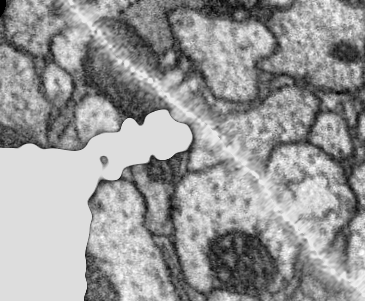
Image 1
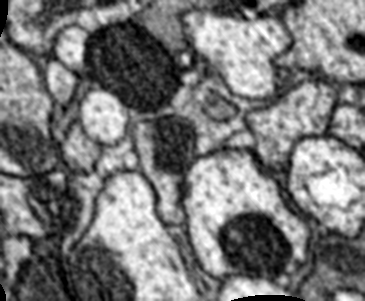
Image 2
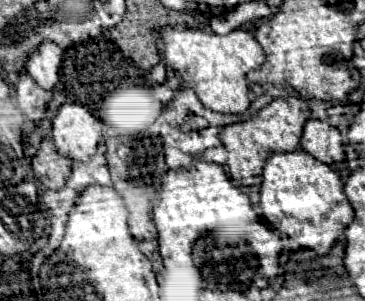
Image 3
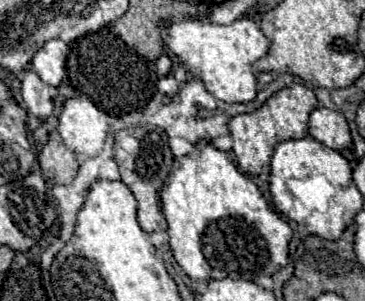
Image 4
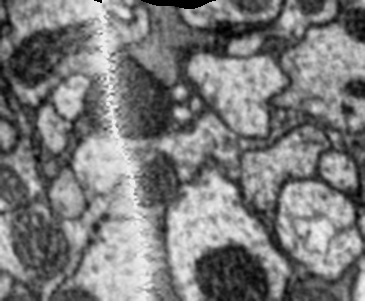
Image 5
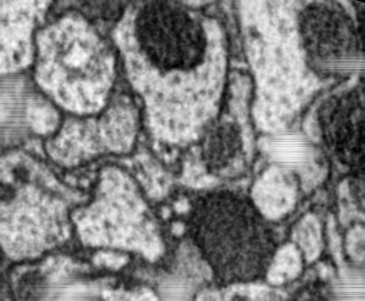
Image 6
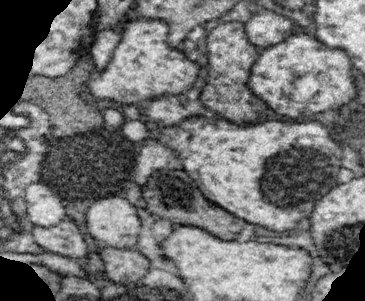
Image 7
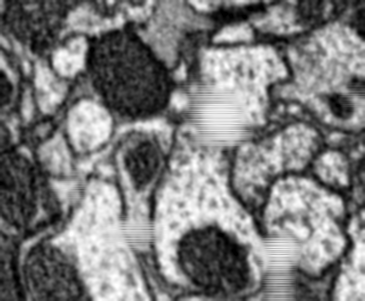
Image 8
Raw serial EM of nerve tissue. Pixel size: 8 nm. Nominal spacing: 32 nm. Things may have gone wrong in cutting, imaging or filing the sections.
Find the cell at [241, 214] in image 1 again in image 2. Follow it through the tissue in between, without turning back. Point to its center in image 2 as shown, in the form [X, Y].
[237, 224]

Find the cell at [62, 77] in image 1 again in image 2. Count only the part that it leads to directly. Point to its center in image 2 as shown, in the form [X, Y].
[61, 82]

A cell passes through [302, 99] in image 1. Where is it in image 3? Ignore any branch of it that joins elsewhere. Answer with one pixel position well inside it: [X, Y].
[277, 128]

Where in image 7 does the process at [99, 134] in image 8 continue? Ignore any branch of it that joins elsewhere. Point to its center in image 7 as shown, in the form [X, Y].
[113, 221]

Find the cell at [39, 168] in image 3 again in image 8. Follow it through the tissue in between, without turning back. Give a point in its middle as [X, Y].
[54, 155]

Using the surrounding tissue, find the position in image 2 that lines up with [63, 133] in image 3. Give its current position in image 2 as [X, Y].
[93, 119]

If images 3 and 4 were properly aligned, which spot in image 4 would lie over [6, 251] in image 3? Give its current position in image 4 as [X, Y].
[14, 246]

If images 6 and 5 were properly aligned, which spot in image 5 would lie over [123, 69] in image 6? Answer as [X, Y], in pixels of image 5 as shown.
[271, 235]

